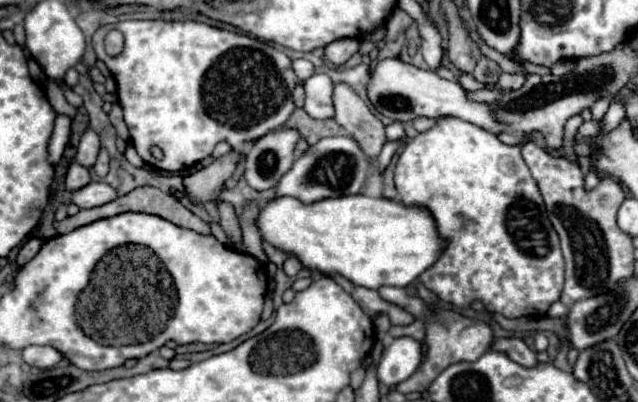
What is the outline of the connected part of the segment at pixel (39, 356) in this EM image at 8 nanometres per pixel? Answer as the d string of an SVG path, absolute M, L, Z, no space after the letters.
M27 346L21 350L23 360L35 368L53 368L63 356L51 346Z

